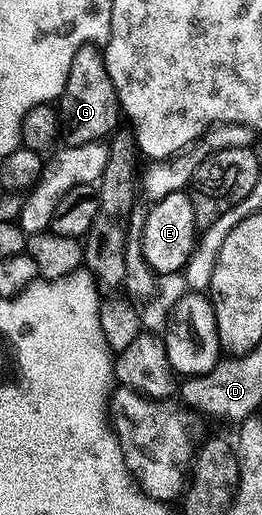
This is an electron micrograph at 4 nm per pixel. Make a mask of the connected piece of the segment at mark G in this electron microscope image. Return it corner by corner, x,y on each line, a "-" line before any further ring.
90,44
83,46
74,56
66,84
58,95
58,134
63,145
81,146
107,139
121,118
120,101
104,67
101,51

